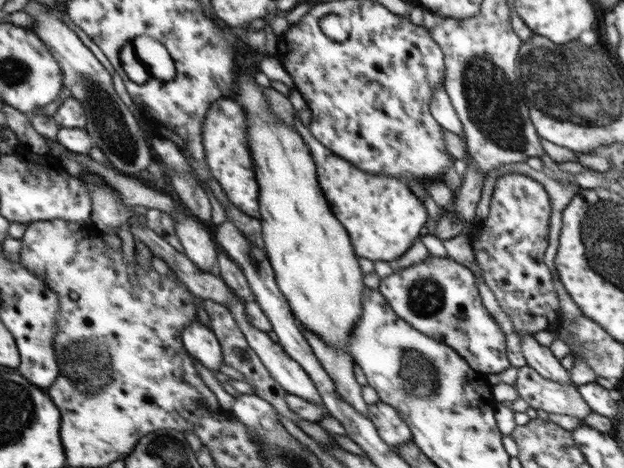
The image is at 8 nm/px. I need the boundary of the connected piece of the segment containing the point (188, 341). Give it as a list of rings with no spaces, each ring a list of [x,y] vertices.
[[[199,320],[182,331],[181,339],[188,353],[207,369],[218,371],[224,363],[222,347],[217,336]]]

